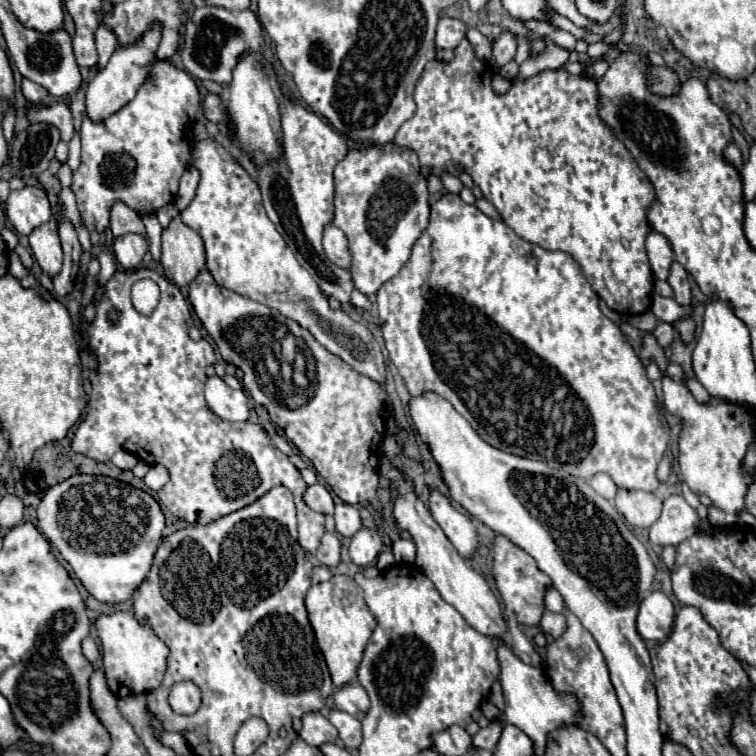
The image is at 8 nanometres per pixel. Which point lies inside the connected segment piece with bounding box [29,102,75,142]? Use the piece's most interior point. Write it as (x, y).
(57, 114)

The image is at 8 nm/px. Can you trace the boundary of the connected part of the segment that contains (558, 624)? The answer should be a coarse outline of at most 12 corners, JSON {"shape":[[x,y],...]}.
{"shape":[[545,612],[539,626],[549,638],[567,630],[565,614]]}

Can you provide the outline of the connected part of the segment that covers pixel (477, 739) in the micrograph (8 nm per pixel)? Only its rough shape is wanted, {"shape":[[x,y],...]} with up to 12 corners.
{"shape":[[499,720],[473,736],[473,746],[493,750],[501,736]]}

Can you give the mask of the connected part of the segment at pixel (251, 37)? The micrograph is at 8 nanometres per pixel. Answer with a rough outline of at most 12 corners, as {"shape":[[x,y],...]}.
{"shape":[[203,6],[185,22],[179,56],[197,80],[227,84],[257,54],[251,10]]}

